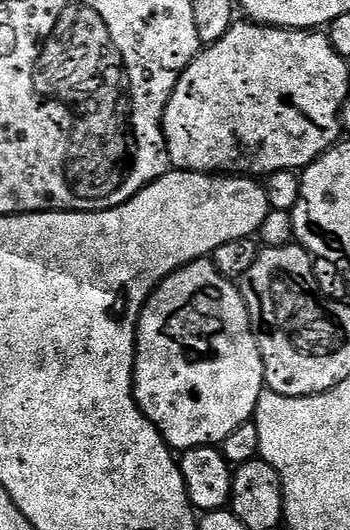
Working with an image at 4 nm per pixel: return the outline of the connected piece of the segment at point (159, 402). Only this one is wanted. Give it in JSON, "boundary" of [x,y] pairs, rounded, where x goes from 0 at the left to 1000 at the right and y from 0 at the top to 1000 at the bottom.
{"boundary":[[[580,487],[554,491],[509,506],[480,526],[466,528],[451,543],[417,566],[406,591],[394,602],[389,640],[383,643],[383,753],[394,758],[400,775],[446,804],[451,817],[469,825],[474,836],[497,849],[529,849],[560,842],[629,842],[674,811],[674,804],[717,798],[737,755],[760,732],[754,691],[743,675],[737,647],[726,626],[714,621],[714,594],[691,560],[683,538],[666,528],[640,525],[629,509],[617,509],[609,489]]]}

